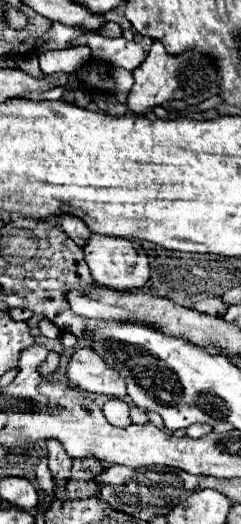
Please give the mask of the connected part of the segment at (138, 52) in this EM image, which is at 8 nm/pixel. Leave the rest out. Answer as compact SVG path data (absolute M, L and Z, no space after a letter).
M83 35L83 43L91 49L91 53L113 67L123 67L127 71L135 71L143 59L147 57L145 49L135 41L125 41L123 37L109 39L103 35Z

